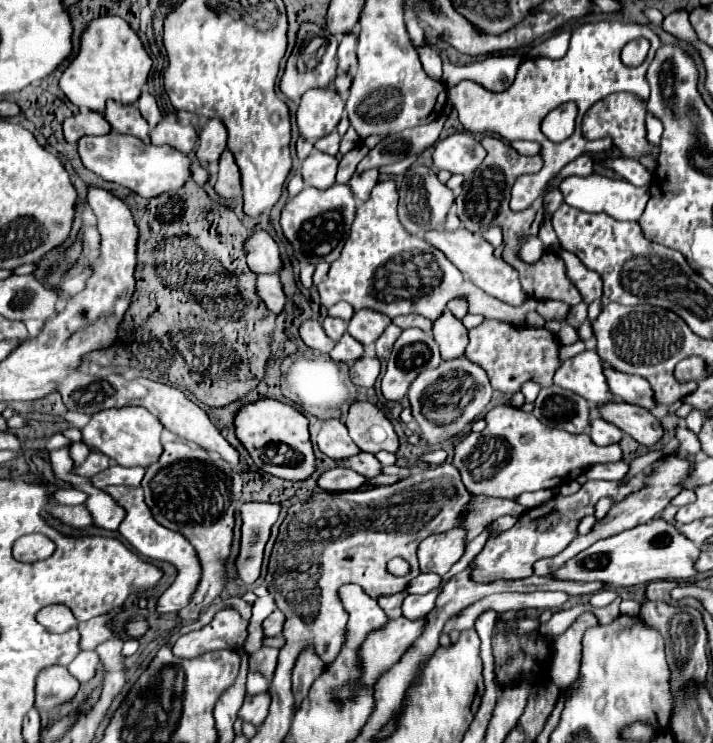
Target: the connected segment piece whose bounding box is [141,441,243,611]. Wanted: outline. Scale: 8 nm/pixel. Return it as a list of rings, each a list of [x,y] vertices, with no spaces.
[[[183,441],[163,443],[163,453],[157,463],[149,465],[141,487],[145,491],[145,503],[151,509],[157,523],[167,529],[177,529],[197,551],[203,567],[203,577],[193,593],[187,611],[193,607],[205,609],[221,593],[225,585],[223,561],[229,555],[233,539],[233,515],[241,503],[241,477],[221,457],[195,449]]]

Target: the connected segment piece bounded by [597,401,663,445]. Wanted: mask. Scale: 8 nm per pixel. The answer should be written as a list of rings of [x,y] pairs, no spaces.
[[[611,401],[597,407],[597,413],[601,419],[619,427],[623,433],[631,435],[641,445],[655,445],[663,435],[659,419],[651,415],[647,409],[641,409],[637,405]]]

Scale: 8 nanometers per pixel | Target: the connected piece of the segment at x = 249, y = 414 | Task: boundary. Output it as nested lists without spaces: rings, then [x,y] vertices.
[[[269,397],[251,401],[235,413],[235,437],[247,449],[255,465],[287,481],[303,481],[315,471],[315,455],[307,425],[307,417],[295,407]]]

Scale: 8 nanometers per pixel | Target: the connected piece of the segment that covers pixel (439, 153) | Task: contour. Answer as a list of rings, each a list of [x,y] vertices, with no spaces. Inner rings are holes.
[[[455,133],[435,145],[433,163],[451,173],[473,173],[485,159],[485,149],[471,133]]]

